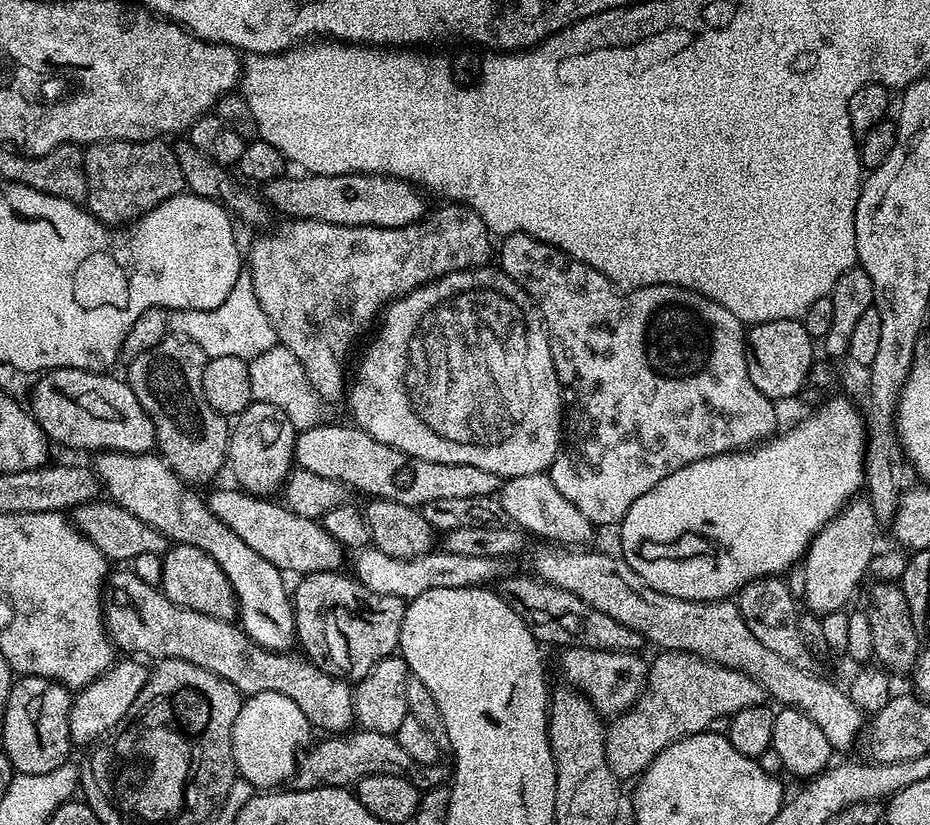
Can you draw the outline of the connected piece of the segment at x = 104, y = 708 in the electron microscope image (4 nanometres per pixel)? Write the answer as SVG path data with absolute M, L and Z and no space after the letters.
M136 658L117 659L112 667L108 668L94 682L90 682L85 688L75 693L70 710L70 738L73 745L88 744L95 745L103 741L122 722L126 710L134 706L142 686L146 686L150 672L146 667L139 664Z

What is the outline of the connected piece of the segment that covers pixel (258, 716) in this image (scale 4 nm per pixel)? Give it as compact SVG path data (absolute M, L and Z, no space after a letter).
M273 692L247 697L238 710L238 718L234 718L232 731L236 771L251 782L253 789L275 789L283 785L280 784L283 780L284 783L291 781L306 745L313 739L312 735L314 729L306 714L302 714L302 710L290 698Z

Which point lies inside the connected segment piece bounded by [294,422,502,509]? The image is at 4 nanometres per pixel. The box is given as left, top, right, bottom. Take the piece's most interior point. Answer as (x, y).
(352, 456)

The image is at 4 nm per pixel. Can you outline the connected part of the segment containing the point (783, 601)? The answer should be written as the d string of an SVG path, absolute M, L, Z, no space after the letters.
M774 575L748 581L740 589L734 603L746 626L750 626L750 634L754 634L754 638L758 638L758 642L762 642L766 650L774 650L778 658L786 658L786 662L794 662L794 666L811 669L814 654L806 646L800 633L800 616L796 612L797 597L791 587L780 580L783 579L779 575Z

